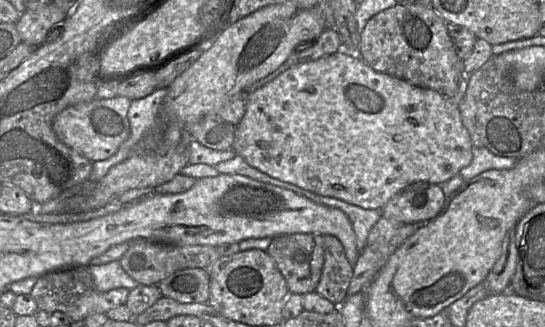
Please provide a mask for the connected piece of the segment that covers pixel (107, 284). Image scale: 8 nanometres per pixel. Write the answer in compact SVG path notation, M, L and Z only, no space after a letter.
M120 261L90 265L89 268L95 286L100 292L117 288L132 290L140 285L123 270Z

